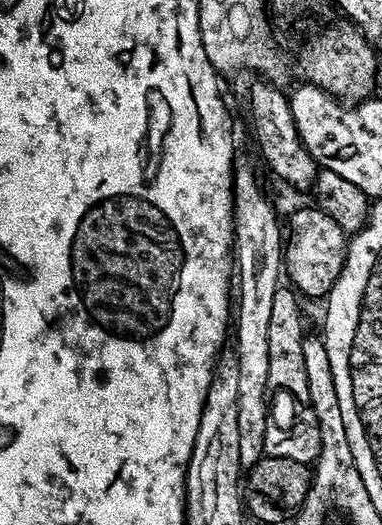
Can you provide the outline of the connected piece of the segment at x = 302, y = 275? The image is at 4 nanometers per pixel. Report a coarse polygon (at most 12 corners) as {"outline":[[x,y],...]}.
{"outline":[[316,205],[288,219],[284,271],[303,296],[330,294],[348,232]]}

